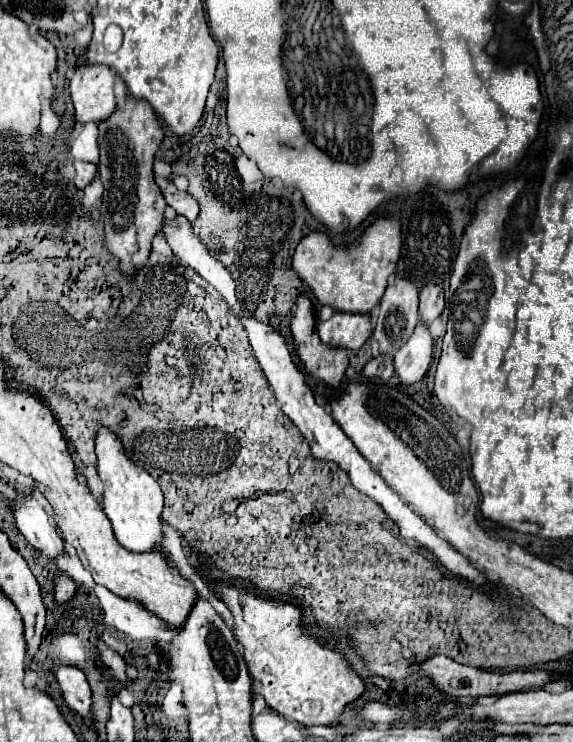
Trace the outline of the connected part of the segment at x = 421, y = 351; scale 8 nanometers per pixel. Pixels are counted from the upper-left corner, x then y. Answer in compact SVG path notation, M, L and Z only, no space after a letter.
M419 323L417 329L413 331L413 337L409 337L409 341L393 357L399 381L403 385L419 383L429 369L431 353L433 353L433 339L429 335L429 329Z

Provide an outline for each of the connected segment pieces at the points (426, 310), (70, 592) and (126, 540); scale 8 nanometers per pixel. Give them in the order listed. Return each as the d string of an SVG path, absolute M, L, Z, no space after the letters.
M425 285L419 293L419 315L421 315L421 323L425 323L427 327L443 313L445 303L443 303L443 291L437 285Z
M57 569L55 571L55 601L59 605L71 601L77 593L77 583L73 581L73 577L67 571Z
M101 429L95 441L97 453L97 471L99 479L105 485L103 491L103 505L105 513L113 525L113 533L117 541L133 553L151 553L163 545L163 531L161 531L161 513L163 513L163 493L157 481L141 467L137 467L127 455L119 439L109 431Z

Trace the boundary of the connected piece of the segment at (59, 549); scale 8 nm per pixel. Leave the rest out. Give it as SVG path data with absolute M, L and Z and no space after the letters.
M27 495L23 505L15 503L13 513L17 529L41 555L55 561L57 553L63 553L63 539L57 535L43 507L37 503L33 495Z

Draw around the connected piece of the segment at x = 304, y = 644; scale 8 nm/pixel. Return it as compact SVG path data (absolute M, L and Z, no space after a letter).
M215 583L211 591L233 613L233 633L245 647L251 677L261 683L259 693L269 707L293 717L301 725L331 725L341 717L345 705L361 697L365 691L361 677L353 673L339 653L317 643L313 635L303 631L297 607L273 603L227 583Z

